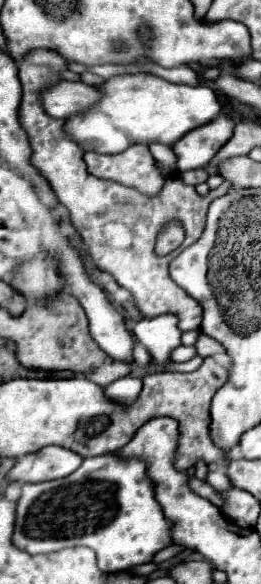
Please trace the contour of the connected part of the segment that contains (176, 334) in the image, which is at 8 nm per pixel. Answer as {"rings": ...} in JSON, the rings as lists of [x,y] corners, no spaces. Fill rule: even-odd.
{"rings":[[[163,314],[157,318],[143,318],[135,324],[133,334],[153,356],[153,364],[169,362],[171,350],[181,344],[181,330],[177,328],[177,316]]]}

